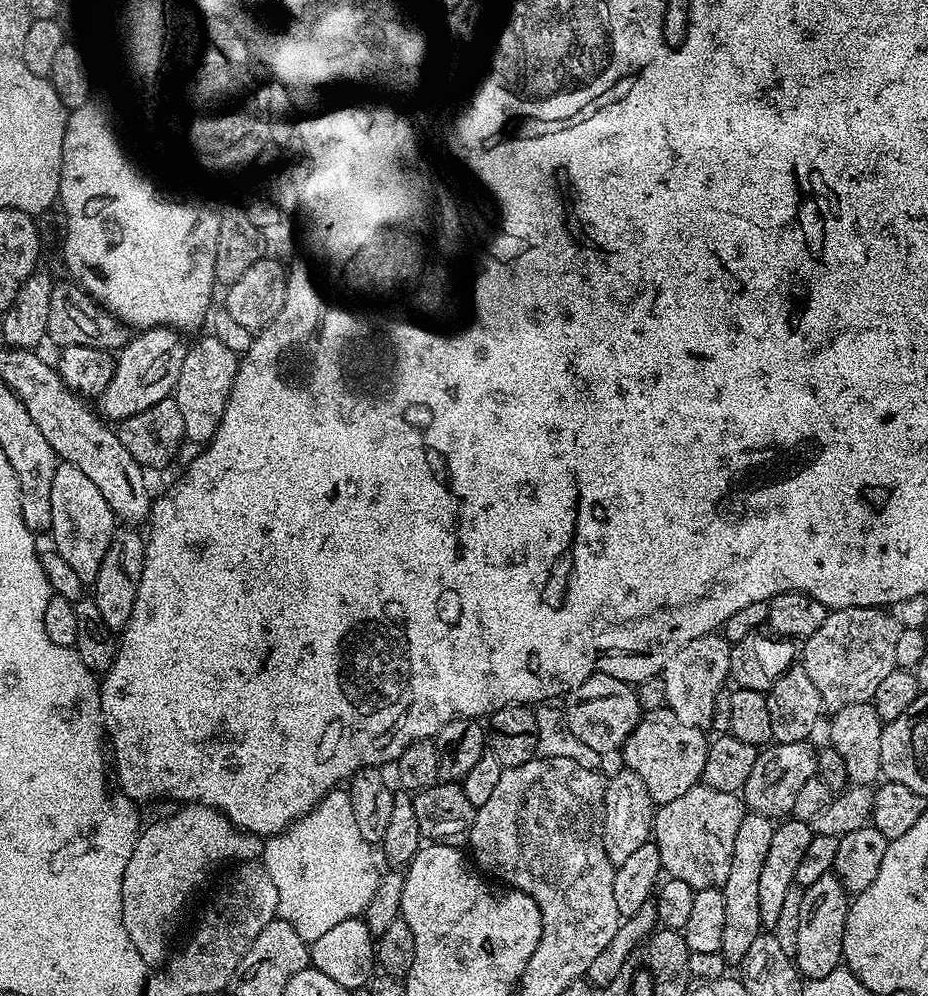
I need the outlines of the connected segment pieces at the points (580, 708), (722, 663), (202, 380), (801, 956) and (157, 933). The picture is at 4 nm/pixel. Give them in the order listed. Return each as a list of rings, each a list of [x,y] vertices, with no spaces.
[[[594,674],[572,689],[562,700],[562,711],[568,719],[570,730],[578,742],[586,742],[590,750],[607,754],[619,753],[630,738],[634,726],[638,726],[642,709],[636,697],[636,688],[610,674]]]
[[[713,634],[694,638],[694,642],[686,642],[686,646],[682,646],[682,650],[678,650],[678,654],[674,654],[674,658],[670,658],[670,662],[666,662],[662,673],[662,679],[666,686],[664,702],[674,714],[678,714],[679,720],[686,722],[686,726],[711,729],[714,718],[714,698],[718,698],[720,691],[726,687],[726,681],[730,676],[731,653],[732,645],[724,639],[723,635]]]
[[[208,334],[205,340],[200,340],[192,347],[189,347],[186,358],[182,362],[182,374],[178,374],[178,386],[174,393],[174,399],[178,406],[178,411],[182,414],[182,426],[187,443],[207,445],[214,438],[223,420],[227,402],[232,393],[232,387],[236,381],[236,370],[238,367],[238,356],[220,341],[215,334]]]
[[[835,874],[818,878],[814,886],[804,889],[802,911],[798,914],[798,946],[794,963],[801,977],[809,980],[825,978],[835,968],[841,967],[844,958],[842,938],[846,930],[846,918],[850,893],[844,889]]]
[[[190,804],[187,806],[177,807],[177,812],[173,816],[168,816],[165,820],[160,820],[157,824],[152,824],[148,829],[141,831],[136,837],[136,845],[134,846],[134,854],[130,854],[130,862],[126,866],[126,874],[122,878],[122,922],[126,922],[126,934],[130,934],[130,942],[134,942],[134,950],[138,950],[138,954],[143,958],[144,963],[149,966],[163,965],[164,961],[170,955],[170,947],[168,948],[168,935],[176,928],[176,919],[180,916],[180,911],[184,908],[184,903],[188,900],[188,895],[203,882],[208,876],[211,868],[216,868],[219,864],[224,864],[227,860],[231,862],[247,862],[249,860],[260,860],[265,841],[261,837],[252,835],[251,832],[245,832],[244,829],[236,827],[223,816],[216,808],[208,808],[205,804]]]

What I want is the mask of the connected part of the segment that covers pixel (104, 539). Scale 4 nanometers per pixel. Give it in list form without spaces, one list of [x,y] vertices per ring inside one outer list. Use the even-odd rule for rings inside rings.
[[[57,463],[54,482],[50,486],[50,506],[52,507],[51,547],[82,578],[85,585],[95,585],[102,562],[106,558],[112,538],[118,531],[116,515],[110,510],[106,498],[98,491],[98,486],[78,470],[78,466]]]

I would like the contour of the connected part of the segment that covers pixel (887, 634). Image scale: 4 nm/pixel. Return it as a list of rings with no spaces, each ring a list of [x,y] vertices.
[[[837,608],[829,611],[826,622],[802,644],[802,667],[810,674],[825,709],[851,704],[867,704],[882,678],[896,669],[896,649],[900,627],[891,611],[884,608]]]

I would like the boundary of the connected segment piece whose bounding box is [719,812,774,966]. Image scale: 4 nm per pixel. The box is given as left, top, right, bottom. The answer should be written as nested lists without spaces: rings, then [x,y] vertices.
[[[748,812],[738,826],[738,835],[734,837],[734,854],[730,858],[730,874],[723,886],[726,898],[726,923],[722,930],[720,953],[729,965],[739,965],[750,951],[754,938],[762,935],[762,925],[758,914],[758,881],[766,854],[770,850],[770,838],[774,838],[774,824],[769,817]]]

